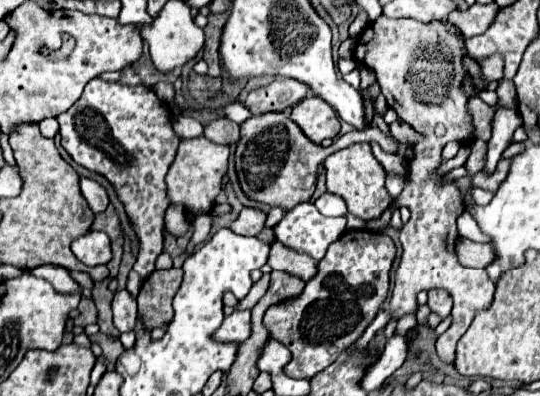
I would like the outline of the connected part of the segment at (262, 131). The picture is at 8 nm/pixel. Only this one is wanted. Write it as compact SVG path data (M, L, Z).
M264 113L258 117L250 117L240 125L240 141L236 145L236 171L242 189L248 197L268 203L268 205L280 205L284 209L296 207L302 201L308 201L316 187L318 177L318 165L332 155L334 151L340 151L352 143L380 143L384 151L394 153L396 143L388 139L378 127L370 127L370 131L352 131L346 135L340 135L336 143L330 147L322 147L312 143L302 129L284 113Z

